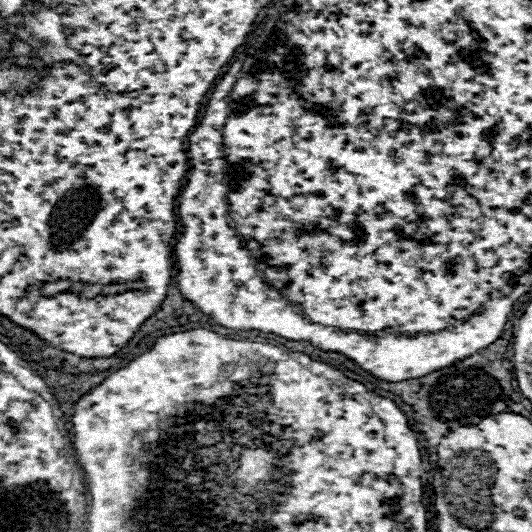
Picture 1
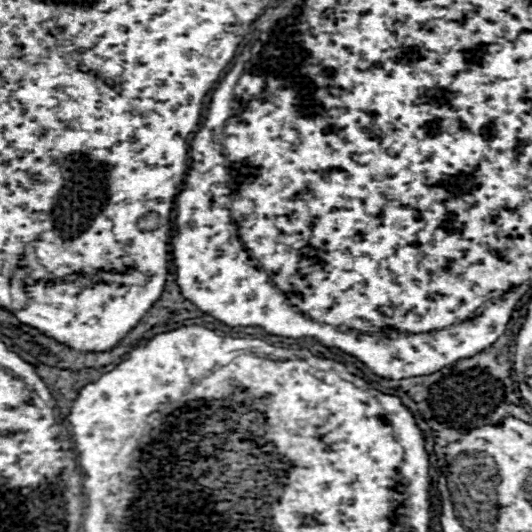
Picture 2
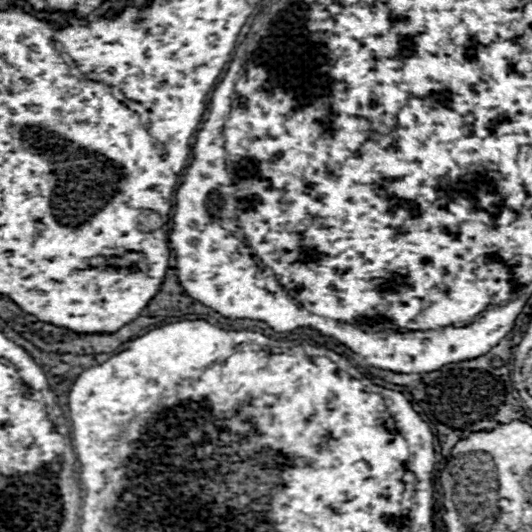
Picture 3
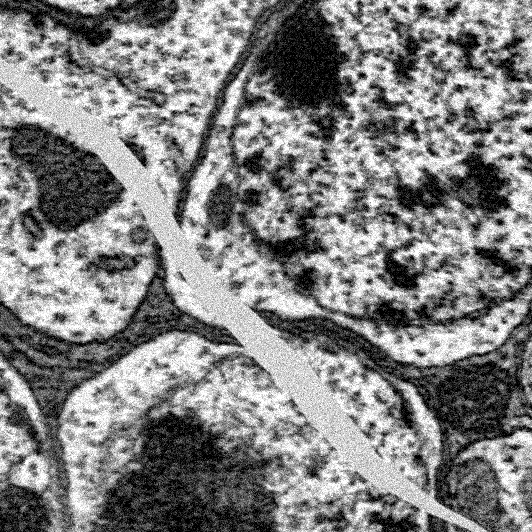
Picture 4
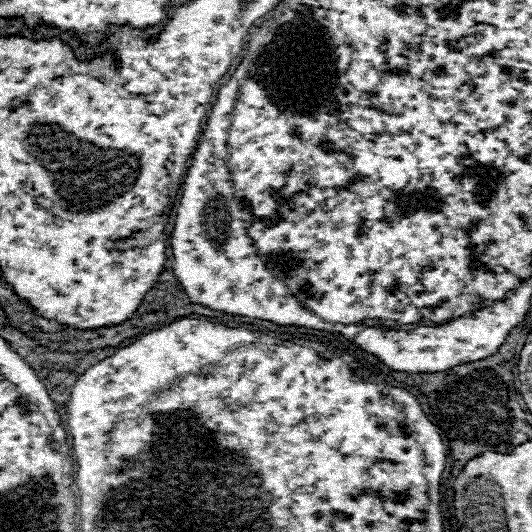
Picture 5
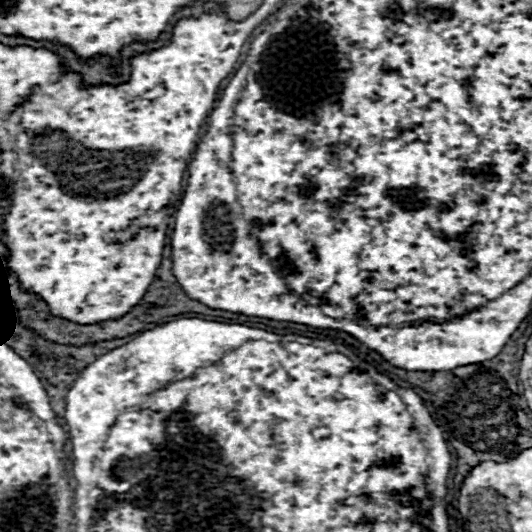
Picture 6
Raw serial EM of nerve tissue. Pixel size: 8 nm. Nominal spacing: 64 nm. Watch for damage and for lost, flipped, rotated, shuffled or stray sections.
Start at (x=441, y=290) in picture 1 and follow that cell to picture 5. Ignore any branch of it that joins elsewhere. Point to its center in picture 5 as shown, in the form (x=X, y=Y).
(x=402, y=144)

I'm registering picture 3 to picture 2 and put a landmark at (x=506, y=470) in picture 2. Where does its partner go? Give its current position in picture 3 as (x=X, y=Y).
(x=504, y=463)

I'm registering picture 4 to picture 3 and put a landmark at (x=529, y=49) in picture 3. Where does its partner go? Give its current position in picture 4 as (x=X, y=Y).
(x=529, y=50)

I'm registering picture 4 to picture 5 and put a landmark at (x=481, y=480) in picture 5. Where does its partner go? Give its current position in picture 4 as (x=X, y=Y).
(x=477, y=473)

